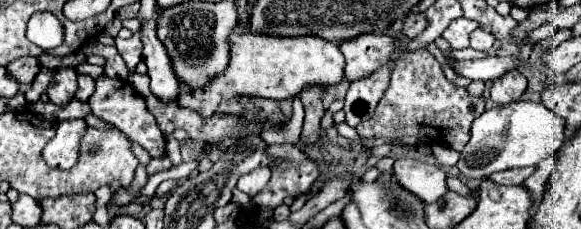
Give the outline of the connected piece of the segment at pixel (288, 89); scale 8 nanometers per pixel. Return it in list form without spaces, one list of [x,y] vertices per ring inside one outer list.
[[[235,27],[229,35],[231,61],[223,75],[213,79],[205,91],[189,91],[181,85],[179,105],[191,107],[203,115],[213,115],[223,97],[255,95],[267,99],[297,97],[305,87],[333,87],[345,77],[345,59],[335,43],[319,37],[273,39],[269,35],[255,35],[249,29]]]

